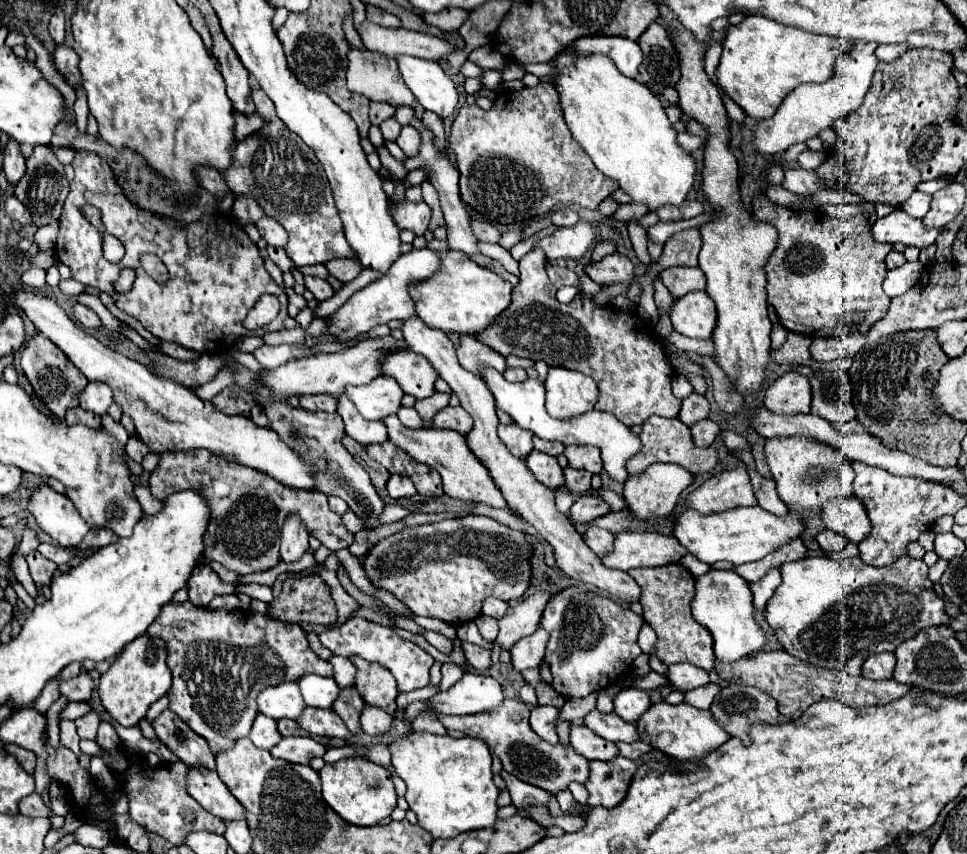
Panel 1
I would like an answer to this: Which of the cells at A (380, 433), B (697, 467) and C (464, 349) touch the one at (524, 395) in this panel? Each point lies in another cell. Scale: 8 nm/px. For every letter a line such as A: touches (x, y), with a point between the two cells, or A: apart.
A: apart
B: touches (633, 455)
C: touches (489, 368)

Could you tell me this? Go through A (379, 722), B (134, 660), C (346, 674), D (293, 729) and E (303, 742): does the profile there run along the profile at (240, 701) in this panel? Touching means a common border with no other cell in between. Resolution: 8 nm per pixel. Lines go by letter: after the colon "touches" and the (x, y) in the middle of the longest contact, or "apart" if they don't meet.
A: apart
B: touches (166, 658)
C: touches (331, 668)
D: apart
E: apart

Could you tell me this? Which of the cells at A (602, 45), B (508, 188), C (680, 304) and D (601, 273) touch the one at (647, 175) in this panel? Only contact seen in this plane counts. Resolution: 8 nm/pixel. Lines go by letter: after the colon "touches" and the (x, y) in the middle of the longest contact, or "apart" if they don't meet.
A: touches (610, 59)
B: touches (578, 142)
C: apart
D: apart

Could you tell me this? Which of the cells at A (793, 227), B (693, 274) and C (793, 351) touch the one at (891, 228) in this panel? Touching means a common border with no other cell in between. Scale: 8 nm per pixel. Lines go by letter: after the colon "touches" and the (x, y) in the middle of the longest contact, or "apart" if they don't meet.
A: touches (876, 240)
B: apart
C: apart

